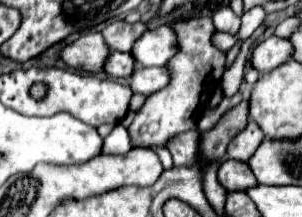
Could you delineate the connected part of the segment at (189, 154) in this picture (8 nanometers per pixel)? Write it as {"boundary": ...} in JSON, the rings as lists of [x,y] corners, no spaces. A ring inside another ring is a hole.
{"boundary":[[[195,128],[195,130],[187,130],[187,132],[173,136],[167,142],[167,150],[173,156],[175,166],[193,164],[197,160],[197,154],[199,154],[199,130]]]}

